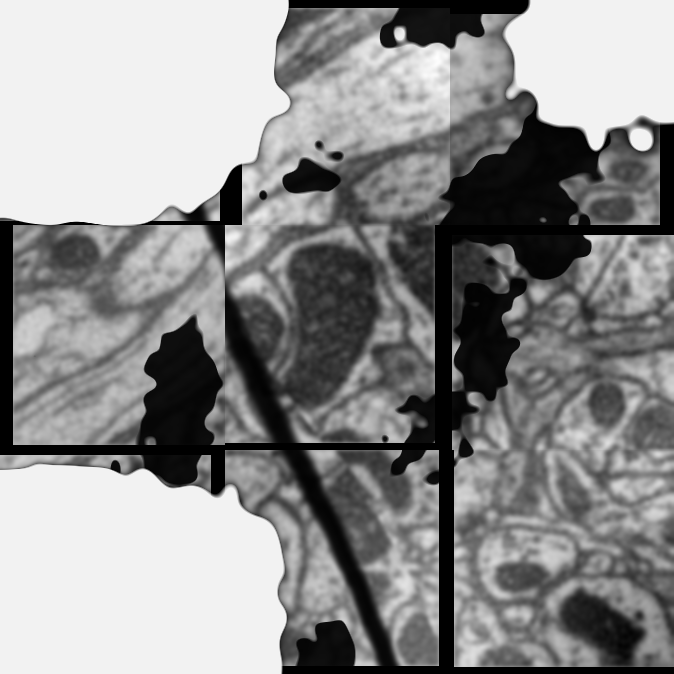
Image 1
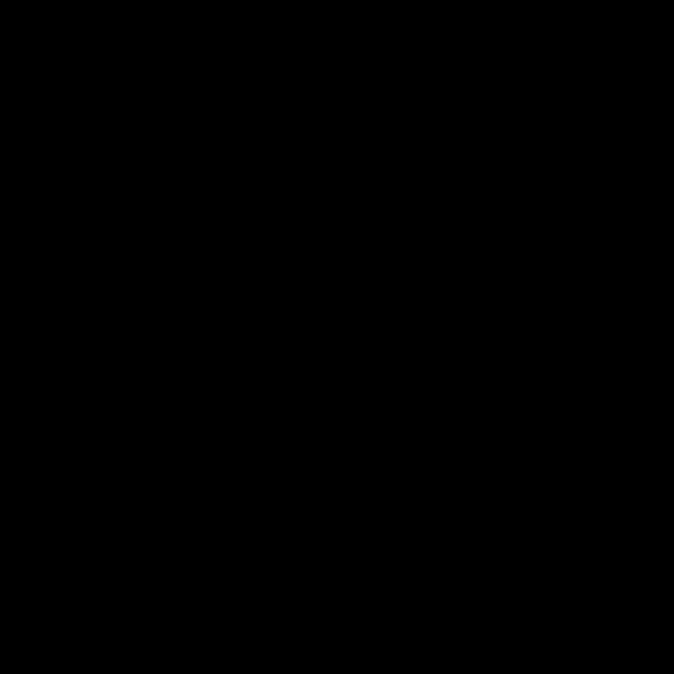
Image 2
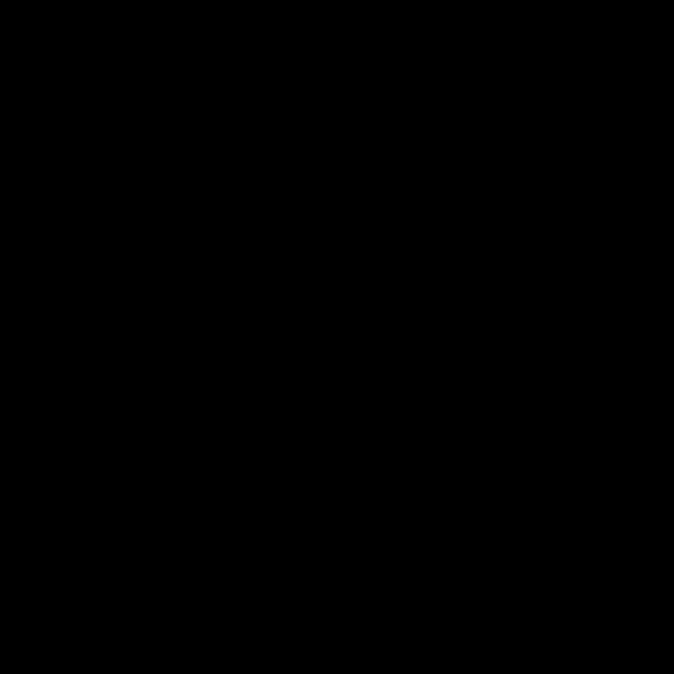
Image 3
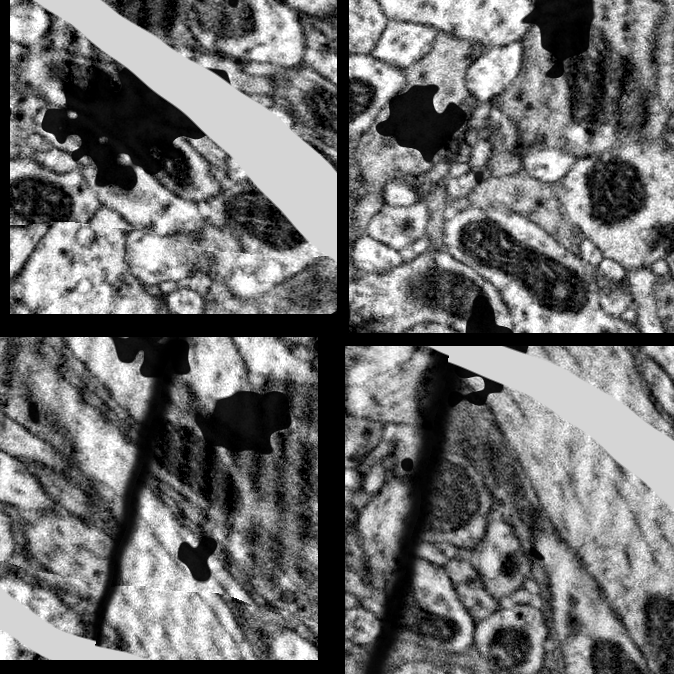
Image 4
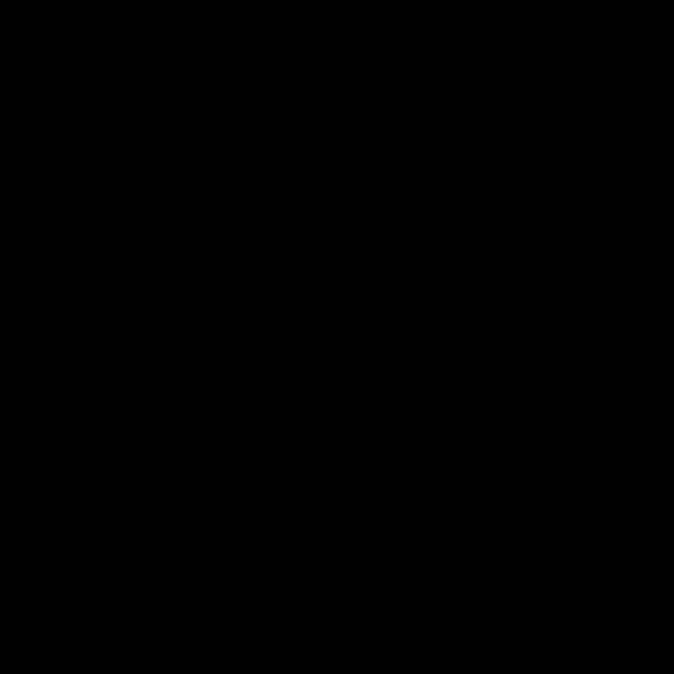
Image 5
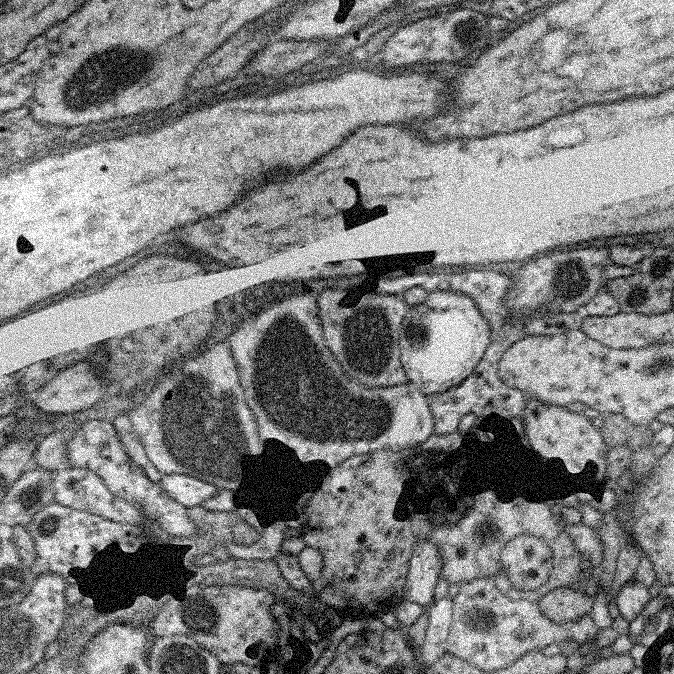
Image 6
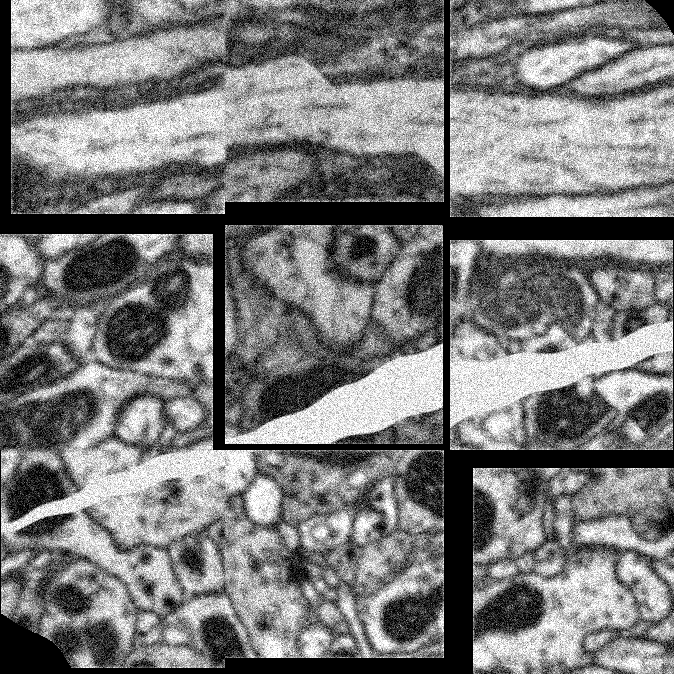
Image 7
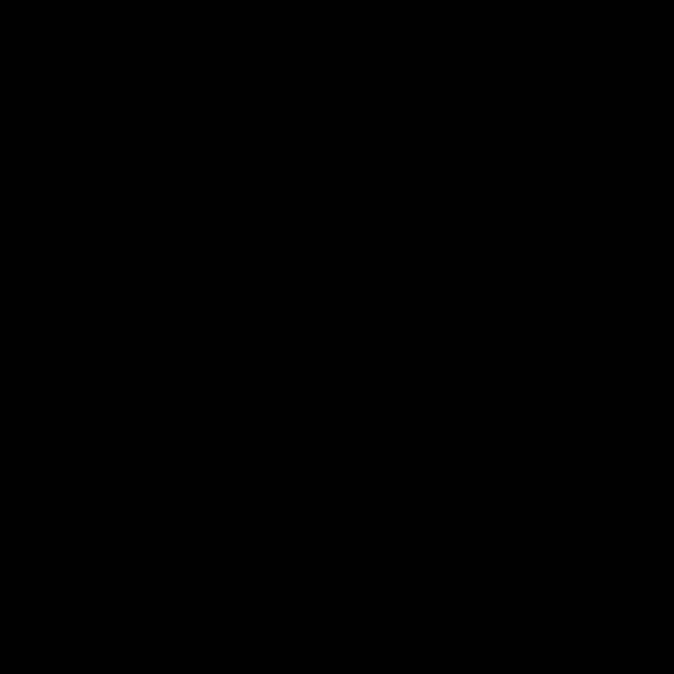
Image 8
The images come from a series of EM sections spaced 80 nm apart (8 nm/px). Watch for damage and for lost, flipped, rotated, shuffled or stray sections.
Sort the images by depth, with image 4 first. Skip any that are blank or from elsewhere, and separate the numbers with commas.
4, 7, 1, 6

